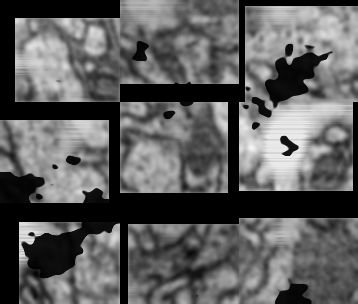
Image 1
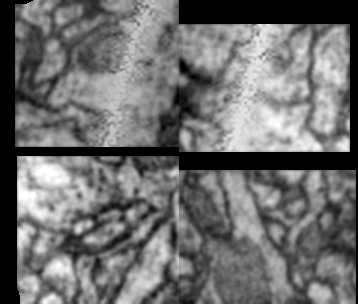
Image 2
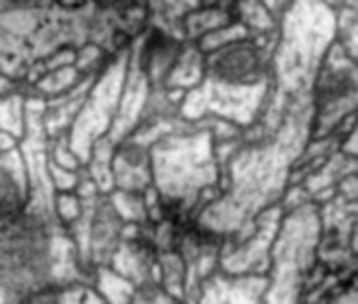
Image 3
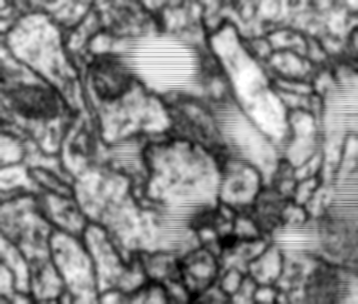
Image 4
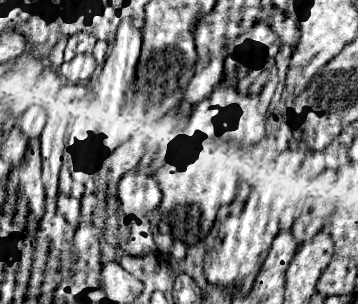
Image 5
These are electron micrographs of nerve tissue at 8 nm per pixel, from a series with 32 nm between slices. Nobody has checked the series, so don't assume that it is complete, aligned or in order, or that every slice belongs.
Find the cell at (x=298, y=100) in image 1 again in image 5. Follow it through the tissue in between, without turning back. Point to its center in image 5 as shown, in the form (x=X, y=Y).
(x=83, y=66)

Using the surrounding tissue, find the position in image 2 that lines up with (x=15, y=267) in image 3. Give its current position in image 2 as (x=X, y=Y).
(x=242, y=291)

